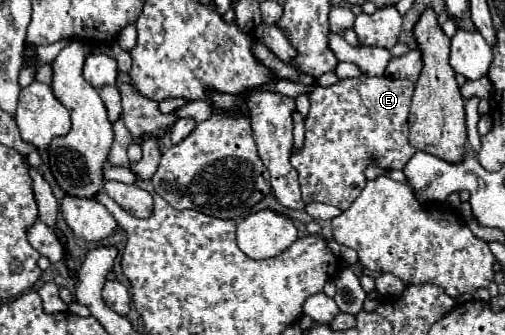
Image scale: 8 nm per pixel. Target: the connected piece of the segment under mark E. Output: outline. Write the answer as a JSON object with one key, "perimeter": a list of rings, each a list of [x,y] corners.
{"perimeter":[[[359,75],[355,79],[341,79],[333,87],[315,87],[307,95],[311,101],[311,109],[305,119],[305,147],[301,153],[293,151],[291,155],[291,165],[299,173],[301,193],[305,203],[321,201],[321,203],[347,209],[365,187],[367,179],[363,171],[367,165],[379,165],[383,169],[403,169],[407,165],[411,155],[417,153],[417,149],[411,147],[407,141],[409,105],[411,105],[413,87],[415,85],[405,79]]]}

